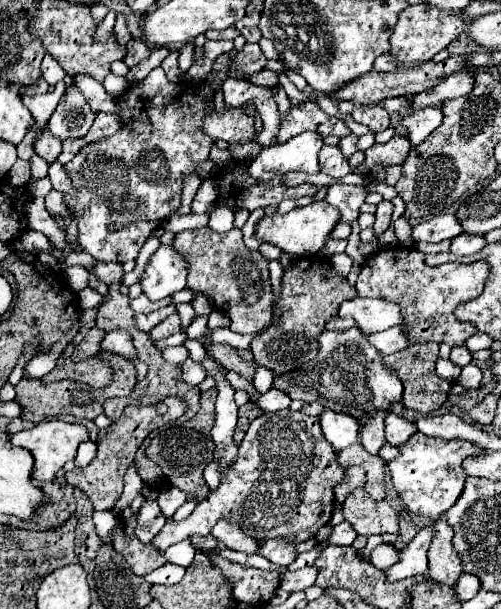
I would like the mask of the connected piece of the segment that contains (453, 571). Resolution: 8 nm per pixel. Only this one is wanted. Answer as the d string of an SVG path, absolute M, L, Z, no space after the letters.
M442 519L434 523L434 529L436 529L436 537L434 537L434 541L430 545L430 551L428 551L430 577L440 585L454 587L458 583L458 577L464 573L462 561L452 547L454 531Z

